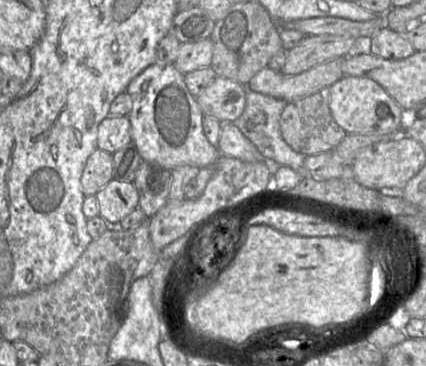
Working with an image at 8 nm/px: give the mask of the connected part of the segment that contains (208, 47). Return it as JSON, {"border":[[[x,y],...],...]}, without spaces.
{"border":[[[208,37],[196,42],[182,43],[173,63],[183,74],[211,65],[213,42]]]}

